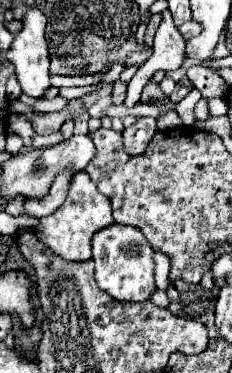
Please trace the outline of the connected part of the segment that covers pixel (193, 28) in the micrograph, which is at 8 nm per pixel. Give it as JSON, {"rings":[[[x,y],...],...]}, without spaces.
{"rings":[[[190,20],[190,22],[182,24],[182,26],[178,26],[178,30],[182,32],[182,36],[186,36],[186,38],[194,38],[194,36],[198,36],[198,34],[202,32],[202,24],[196,22],[196,20]]]}

